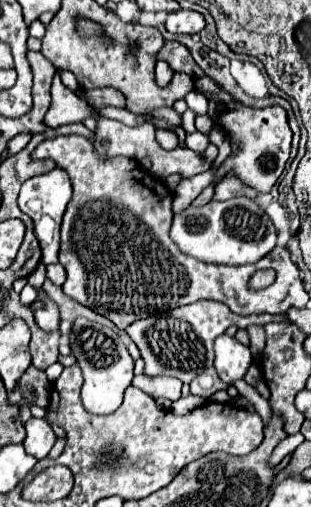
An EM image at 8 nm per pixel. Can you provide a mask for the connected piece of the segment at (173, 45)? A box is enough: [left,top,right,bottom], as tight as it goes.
[157,42,203,78]

